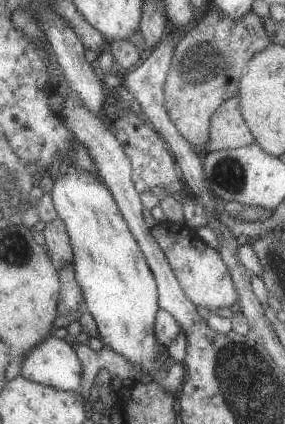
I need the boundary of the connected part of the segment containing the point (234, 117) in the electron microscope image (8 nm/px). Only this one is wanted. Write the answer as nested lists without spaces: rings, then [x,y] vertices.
[[[238,96],[230,98],[216,110],[211,122],[211,142],[207,152],[236,149],[255,143],[254,136],[248,131],[240,111]]]

